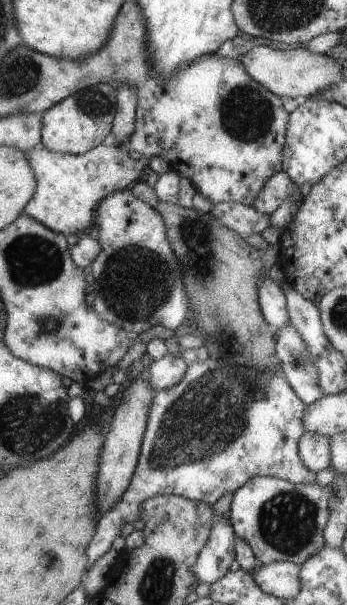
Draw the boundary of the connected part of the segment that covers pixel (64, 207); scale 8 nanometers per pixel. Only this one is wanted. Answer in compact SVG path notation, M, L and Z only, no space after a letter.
M108 142L92 147L79 155L62 154L45 148L39 151L31 148L23 153L34 173L36 186L22 213L51 231L62 233L64 236L73 233L77 237L88 233L98 203L106 195L129 188L133 182L142 178L142 170L149 160L148 158L135 160L125 148L118 148Z

